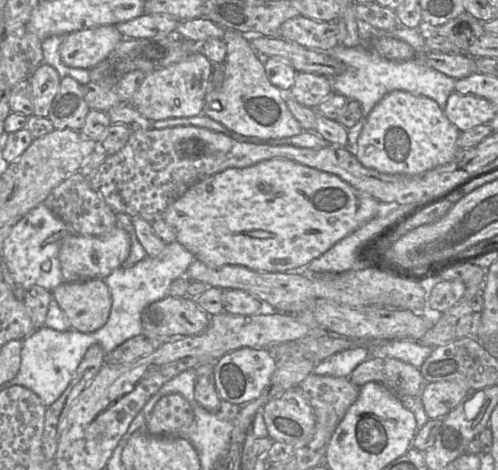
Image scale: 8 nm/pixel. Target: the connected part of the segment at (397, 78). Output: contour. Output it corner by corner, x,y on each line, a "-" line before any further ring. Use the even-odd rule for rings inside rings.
365,44
350,48
344,45
337,45
322,51
346,65
346,70
342,74
327,76
333,94
341,94
348,101
356,100
361,104
361,119
348,129
348,148
352,149
352,151
357,144
371,110
388,93
394,90
402,90
414,95
423,95
436,101
444,111
448,96
455,91
457,79
430,67
421,58
407,61
388,60

